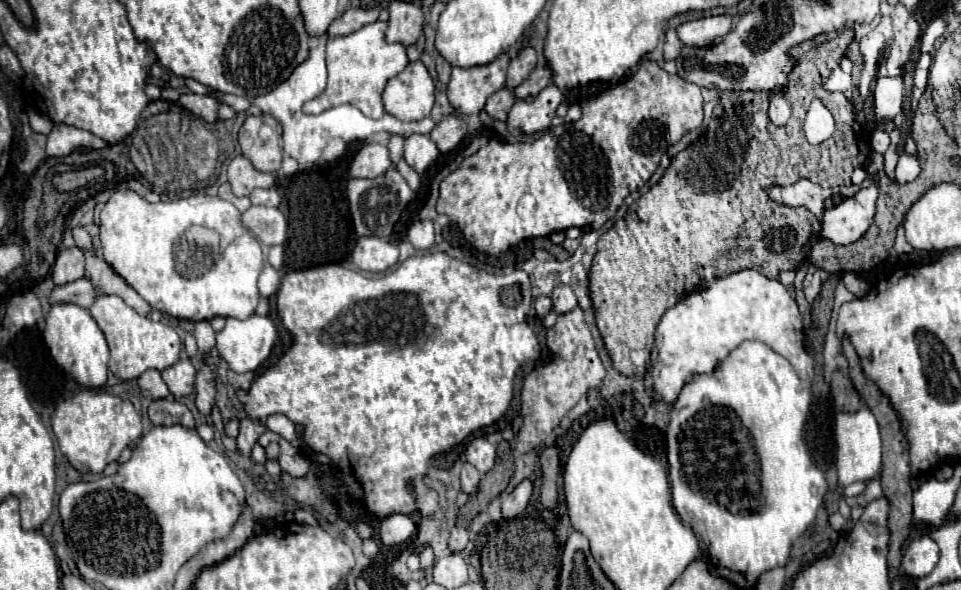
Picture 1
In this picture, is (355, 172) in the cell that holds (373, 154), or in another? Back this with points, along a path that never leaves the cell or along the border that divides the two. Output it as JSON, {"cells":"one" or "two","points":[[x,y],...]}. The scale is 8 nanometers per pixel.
{"cells":"one","points":[[363,156]]}

